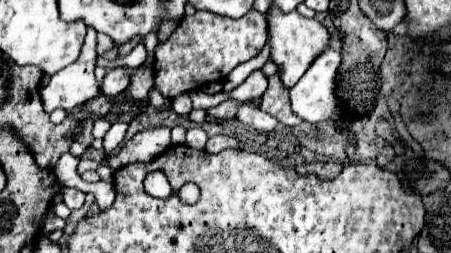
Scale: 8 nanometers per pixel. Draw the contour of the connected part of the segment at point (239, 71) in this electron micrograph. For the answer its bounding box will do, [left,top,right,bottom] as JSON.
[223,42,270,92]

